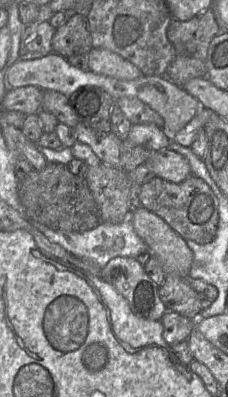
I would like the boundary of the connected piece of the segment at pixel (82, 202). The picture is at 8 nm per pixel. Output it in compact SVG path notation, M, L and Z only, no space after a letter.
M48 162L41 170L33 169L19 180L17 193L23 217L30 223L39 223L53 231L82 233L103 222L100 208L85 178L72 174L65 164Z

